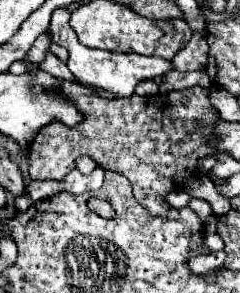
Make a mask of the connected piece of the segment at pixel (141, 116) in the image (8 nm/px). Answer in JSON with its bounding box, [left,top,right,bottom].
[30,81,218,215]

